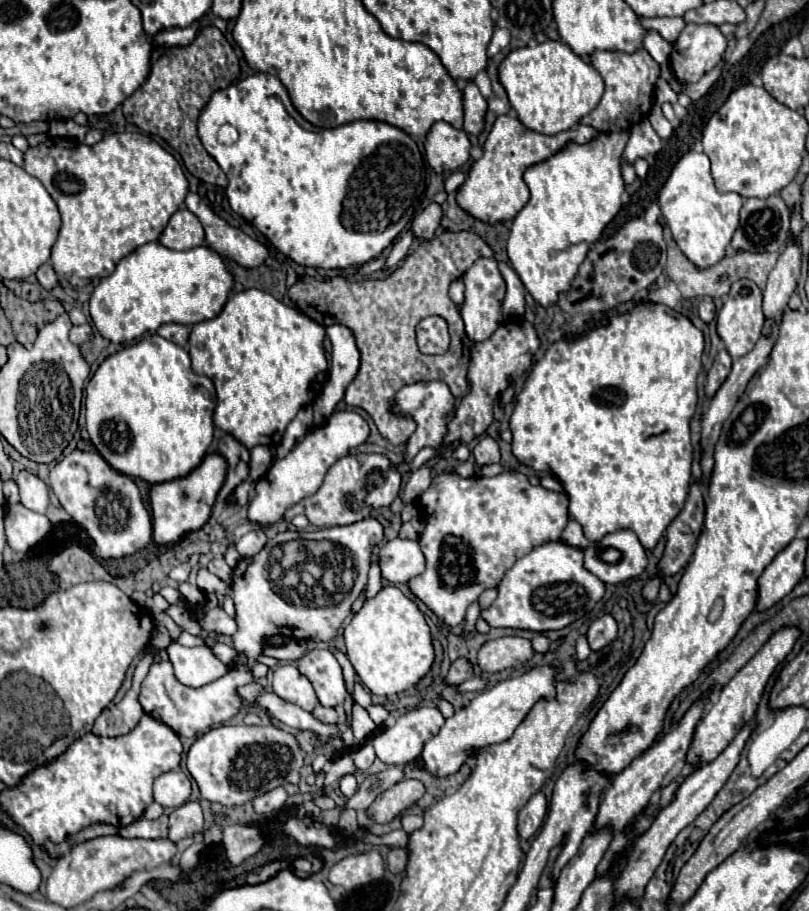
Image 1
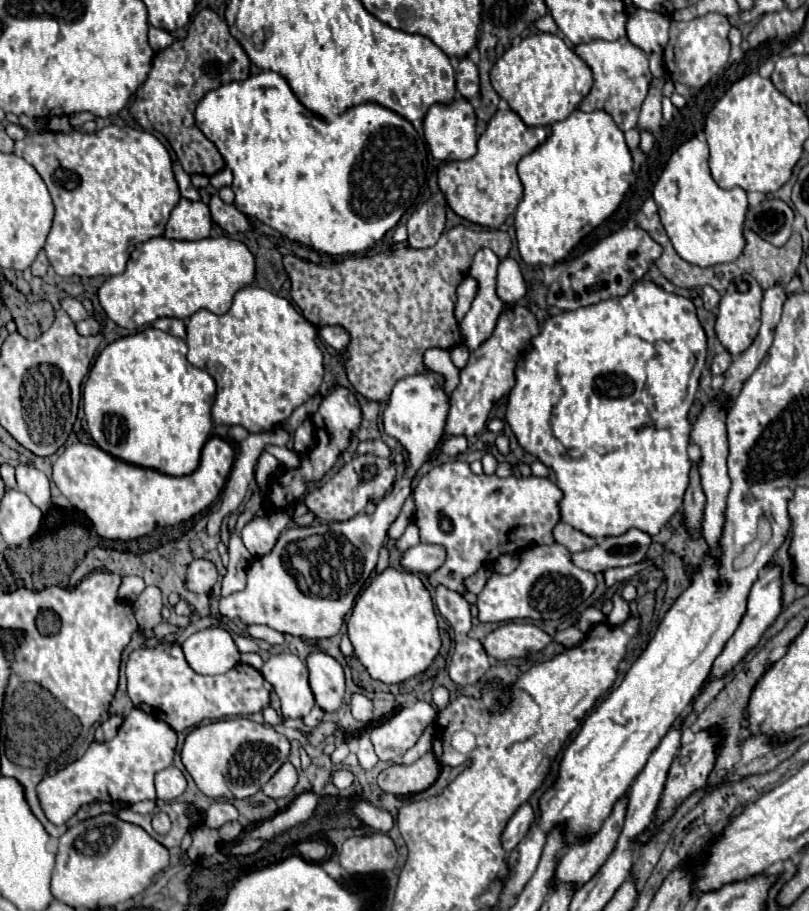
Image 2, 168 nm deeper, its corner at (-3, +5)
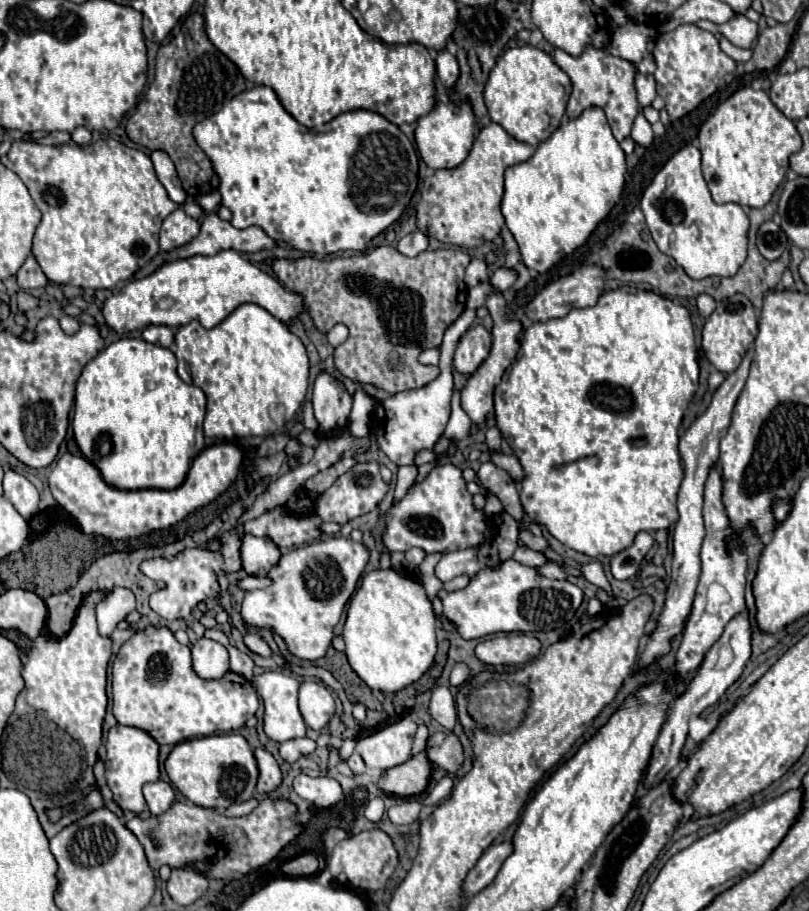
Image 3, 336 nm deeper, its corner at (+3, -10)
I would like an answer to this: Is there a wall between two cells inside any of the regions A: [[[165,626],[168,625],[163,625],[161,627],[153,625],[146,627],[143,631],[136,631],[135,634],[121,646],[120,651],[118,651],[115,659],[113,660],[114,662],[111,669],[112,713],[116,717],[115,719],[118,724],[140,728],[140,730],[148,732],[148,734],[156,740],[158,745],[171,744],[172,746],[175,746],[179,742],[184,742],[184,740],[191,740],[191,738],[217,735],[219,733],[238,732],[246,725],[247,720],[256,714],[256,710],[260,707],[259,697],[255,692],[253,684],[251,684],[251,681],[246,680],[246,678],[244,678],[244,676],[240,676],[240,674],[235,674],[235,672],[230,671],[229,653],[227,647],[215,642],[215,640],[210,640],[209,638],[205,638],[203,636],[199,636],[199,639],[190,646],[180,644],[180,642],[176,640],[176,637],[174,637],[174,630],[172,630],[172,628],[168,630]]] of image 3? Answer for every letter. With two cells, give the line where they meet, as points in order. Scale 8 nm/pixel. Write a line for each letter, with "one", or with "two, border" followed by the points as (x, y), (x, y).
A: two, border (189, 646), (190, 666), (203, 679), (219, 679), (230, 671)

